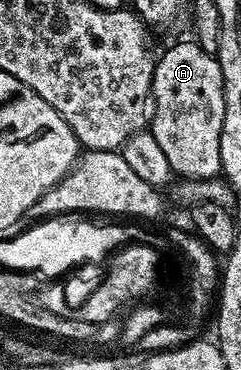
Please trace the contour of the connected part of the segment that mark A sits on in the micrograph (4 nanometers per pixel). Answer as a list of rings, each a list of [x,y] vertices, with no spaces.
[[[197,41],[190,43],[174,43],[163,55],[157,56],[154,64],[154,76],[152,77],[152,114],[148,119],[148,129],[156,137],[160,150],[164,157],[168,157],[168,165],[174,171],[175,176],[182,179],[217,179],[222,175],[222,162],[220,161],[220,133],[224,129],[224,81],[220,77],[220,65],[217,58],[211,52],[206,51]]]

